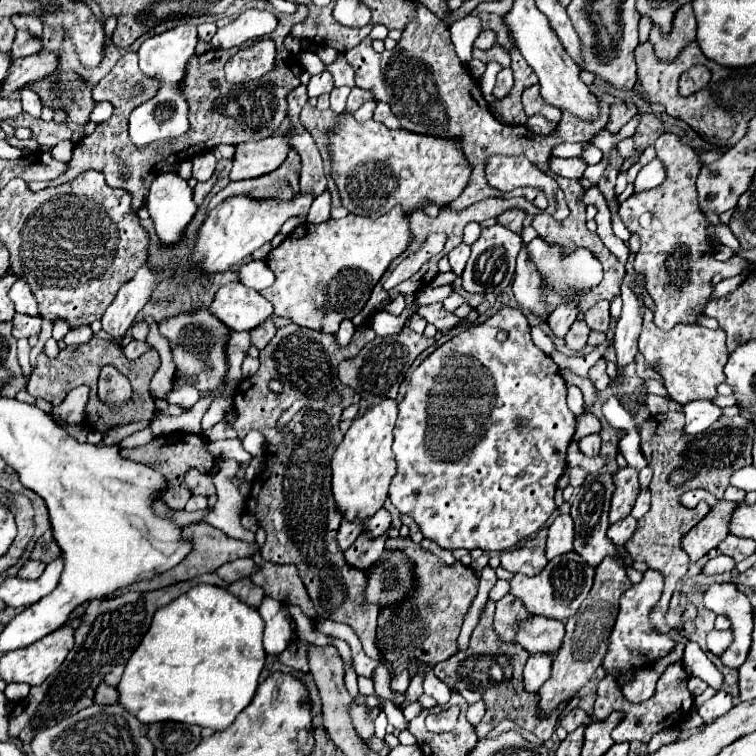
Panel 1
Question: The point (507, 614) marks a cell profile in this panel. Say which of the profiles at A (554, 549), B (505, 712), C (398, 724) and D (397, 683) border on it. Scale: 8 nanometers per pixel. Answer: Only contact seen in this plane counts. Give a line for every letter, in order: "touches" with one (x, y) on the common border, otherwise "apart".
A: apart
B: touches (500, 638)
C: apart
D: apart

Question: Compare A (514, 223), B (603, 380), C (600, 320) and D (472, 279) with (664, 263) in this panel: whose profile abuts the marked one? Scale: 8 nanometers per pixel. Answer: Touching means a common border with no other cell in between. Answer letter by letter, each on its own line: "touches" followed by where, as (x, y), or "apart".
A: apart
B: apart
C: apart
D: apart

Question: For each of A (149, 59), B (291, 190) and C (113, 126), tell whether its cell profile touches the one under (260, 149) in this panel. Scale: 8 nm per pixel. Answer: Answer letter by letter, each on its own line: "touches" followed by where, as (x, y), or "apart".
A: apart
B: touches (265, 173)
C: touches (254, 140)

